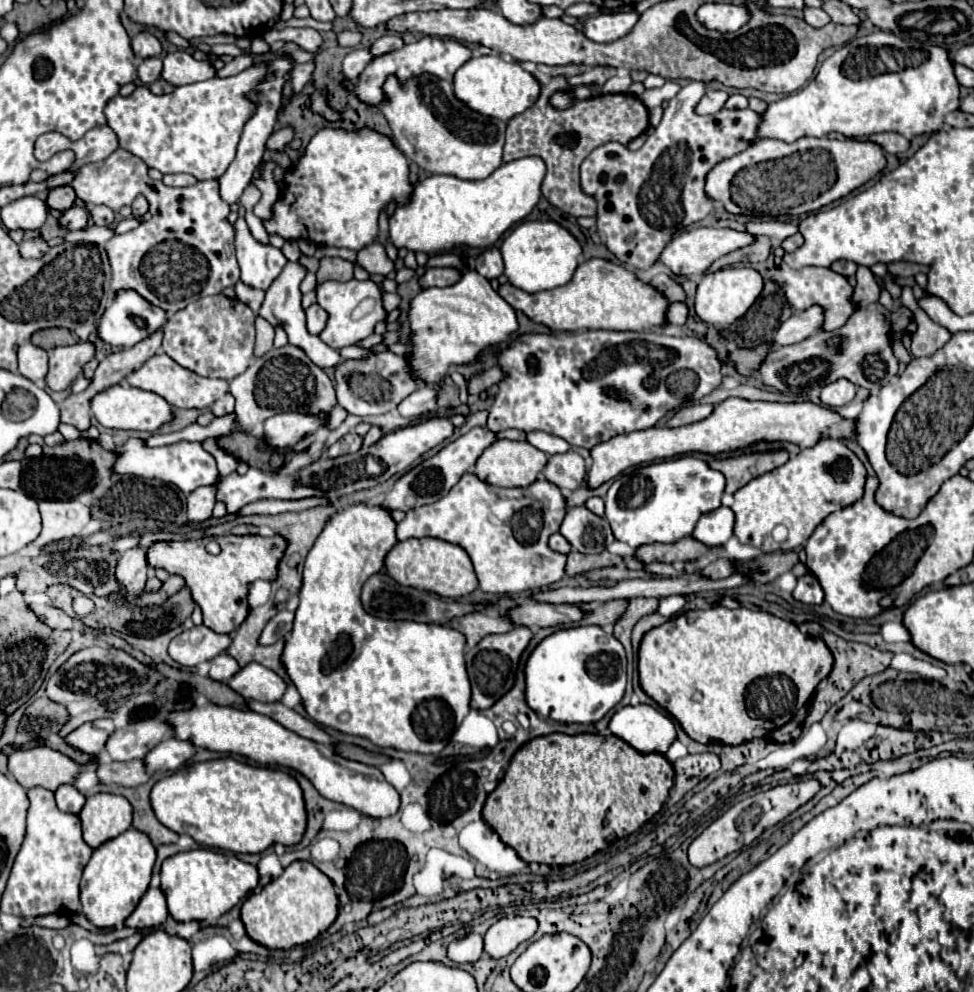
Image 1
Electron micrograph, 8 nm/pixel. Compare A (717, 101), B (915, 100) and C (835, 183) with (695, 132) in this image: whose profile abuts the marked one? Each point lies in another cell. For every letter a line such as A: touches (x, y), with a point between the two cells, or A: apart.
A: touches (697, 102)
B: touches (758, 128)
C: touches (717, 164)

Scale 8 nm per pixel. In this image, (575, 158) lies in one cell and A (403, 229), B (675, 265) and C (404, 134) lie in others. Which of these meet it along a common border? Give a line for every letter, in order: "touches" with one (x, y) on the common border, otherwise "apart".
A: touches (544, 164)
B: apart
C: touches (504, 142)

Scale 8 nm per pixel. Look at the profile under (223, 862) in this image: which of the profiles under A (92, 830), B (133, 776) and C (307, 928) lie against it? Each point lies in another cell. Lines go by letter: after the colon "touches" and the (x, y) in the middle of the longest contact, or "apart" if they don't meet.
A: apart
B: apart
C: touches (251, 893)

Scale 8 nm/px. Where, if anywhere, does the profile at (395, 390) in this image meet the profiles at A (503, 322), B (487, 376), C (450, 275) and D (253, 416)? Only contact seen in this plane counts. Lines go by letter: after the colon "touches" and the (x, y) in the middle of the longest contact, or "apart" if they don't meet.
A: touches (412, 372)
B: apart
C: apart
D: touches (335, 392)

